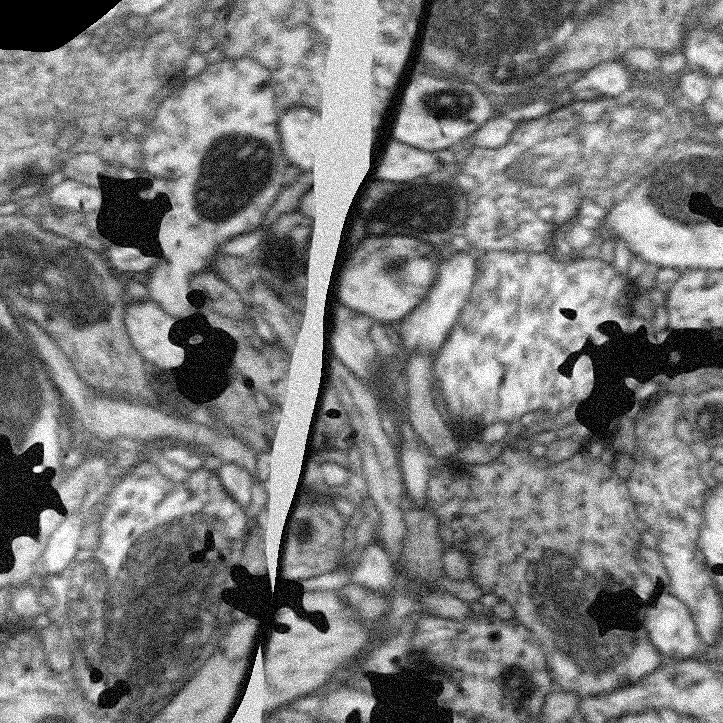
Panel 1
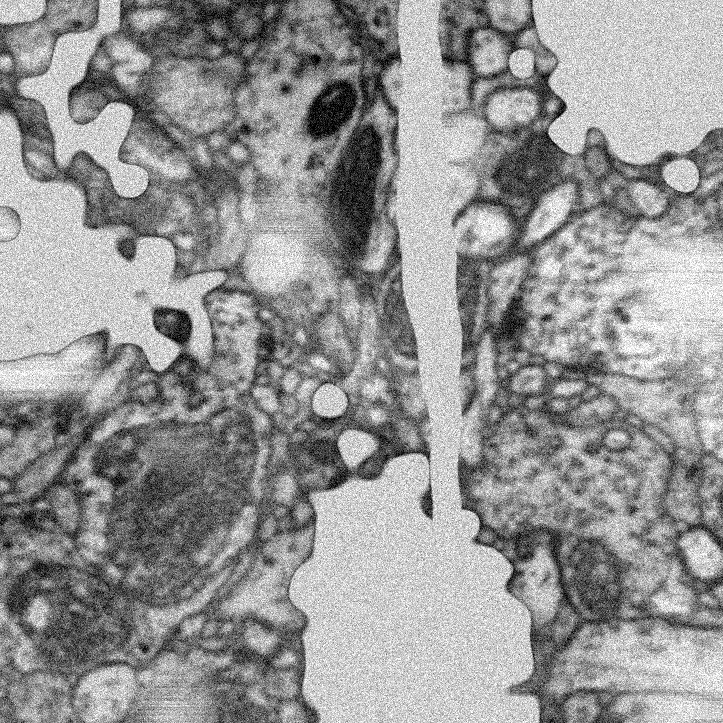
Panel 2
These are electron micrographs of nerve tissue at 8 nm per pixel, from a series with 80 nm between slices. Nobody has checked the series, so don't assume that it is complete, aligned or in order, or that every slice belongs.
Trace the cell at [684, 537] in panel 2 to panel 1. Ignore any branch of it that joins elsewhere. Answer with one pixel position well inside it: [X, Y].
[673, 633]

